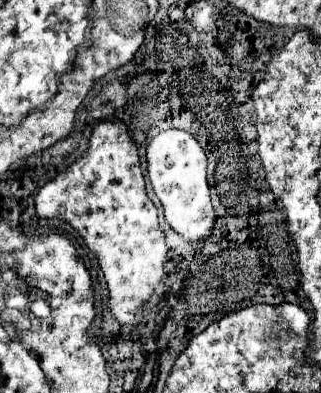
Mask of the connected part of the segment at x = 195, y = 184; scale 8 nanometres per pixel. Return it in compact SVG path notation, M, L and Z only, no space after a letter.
M165 130L153 138L147 148L147 172L153 192L165 208L167 224L185 240L197 242L211 234L215 220L210 197L210 186L205 180L207 158L199 142L183 130Z

